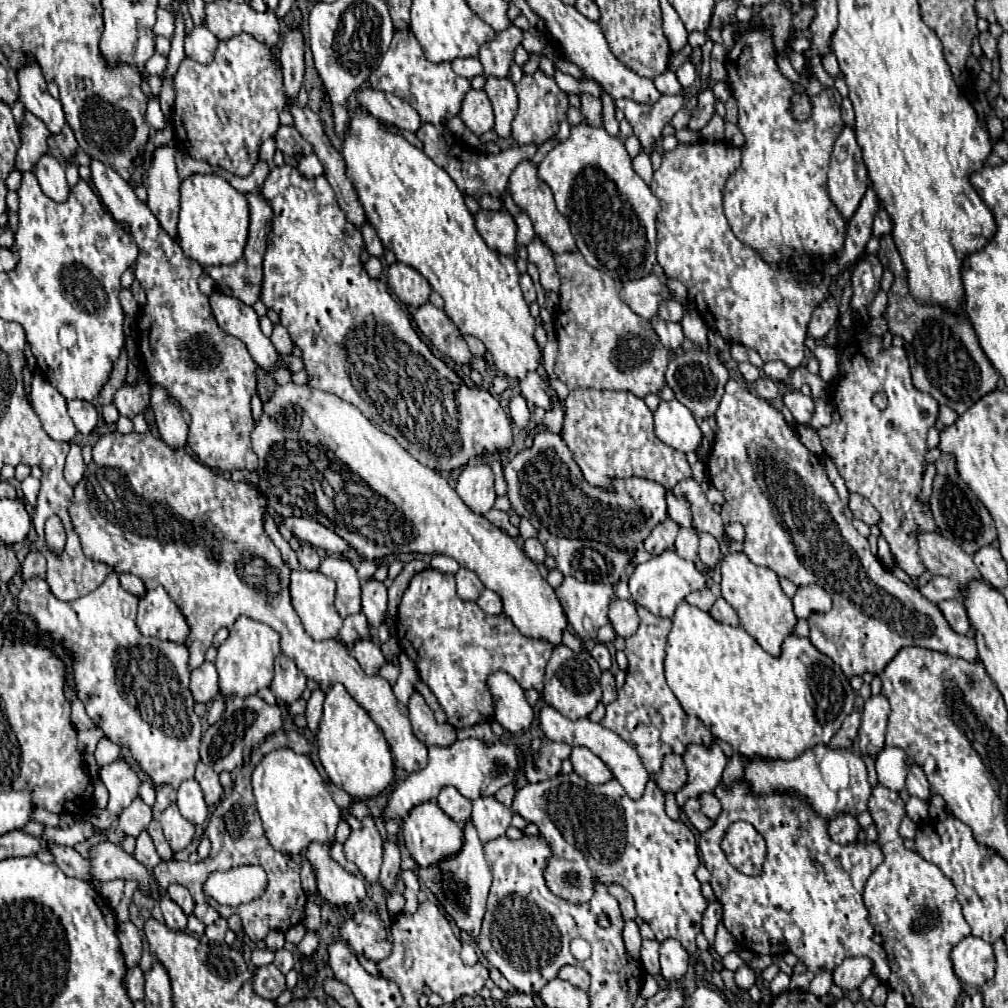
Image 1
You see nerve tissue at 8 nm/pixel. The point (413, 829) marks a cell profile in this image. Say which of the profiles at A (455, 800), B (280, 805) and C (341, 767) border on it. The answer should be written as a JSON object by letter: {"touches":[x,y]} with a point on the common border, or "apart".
{"A":{"touches":[447,814]},"B":"apart","C":"apart"}

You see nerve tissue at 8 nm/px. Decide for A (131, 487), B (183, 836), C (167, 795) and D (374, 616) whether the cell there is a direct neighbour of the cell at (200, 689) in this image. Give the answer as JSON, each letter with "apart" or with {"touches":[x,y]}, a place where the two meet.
{"A":{"touches":[197,666]},"B":"apart","C":"apart","D":"apart"}

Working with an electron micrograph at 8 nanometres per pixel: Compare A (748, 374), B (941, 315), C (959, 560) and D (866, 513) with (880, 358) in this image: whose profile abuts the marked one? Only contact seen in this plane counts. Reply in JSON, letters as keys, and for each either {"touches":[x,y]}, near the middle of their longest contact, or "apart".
{"A":"apart","B":{"touches":[912,381]},"C":{"touches":[917,544]},"D":{"touches":[870,504]}}

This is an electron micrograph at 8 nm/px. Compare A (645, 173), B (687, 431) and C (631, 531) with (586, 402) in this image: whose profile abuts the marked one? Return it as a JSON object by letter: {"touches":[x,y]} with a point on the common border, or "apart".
{"A":"apart","B":{"touches":[661,440]},"C":{"touches":[611,478]}}

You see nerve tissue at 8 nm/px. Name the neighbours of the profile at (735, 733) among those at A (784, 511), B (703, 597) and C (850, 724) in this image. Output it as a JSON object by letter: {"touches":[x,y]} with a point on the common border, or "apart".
{"A":{"touches":[828,656]},"B":{"touches":[696,606]},"C":{"touches":[840,725]}}

